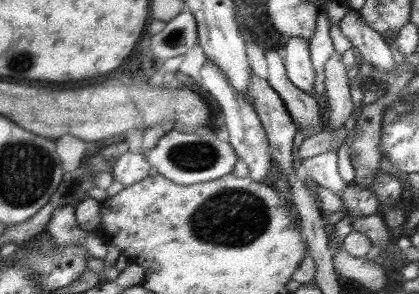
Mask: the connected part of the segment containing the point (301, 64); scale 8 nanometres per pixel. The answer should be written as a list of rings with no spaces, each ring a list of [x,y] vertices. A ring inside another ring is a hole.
[[[289,37],[282,53],[287,78],[299,90],[317,98],[314,87],[316,72],[310,57],[309,41],[301,37]]]

